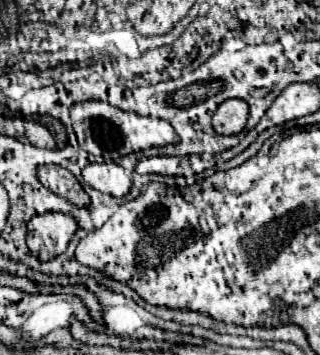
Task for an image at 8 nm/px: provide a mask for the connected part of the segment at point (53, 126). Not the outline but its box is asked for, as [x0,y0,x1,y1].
[37,114,67,148]

